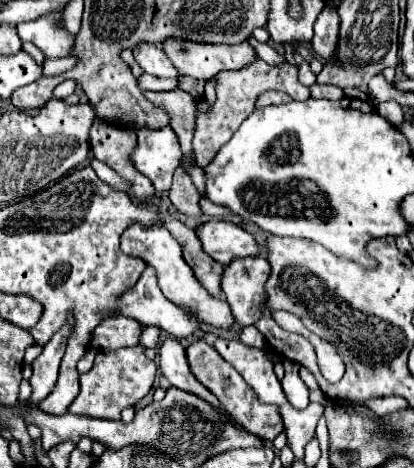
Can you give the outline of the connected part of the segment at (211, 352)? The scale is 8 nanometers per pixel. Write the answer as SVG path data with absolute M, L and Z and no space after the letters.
M198 340L198 342L194 342L194 346L186 348L186 356L188 356L188 364L190 364L194 376L224 404L224 408L240 422L240 426L246 432L260 436L260 440L264 440L266 444L270 444L280 434L282 420L280 420L278 408L276 406L270 408L270 406L262 404L258 400L256 392L246 384L246 380L228 362L224 362L224 358L220 358L218 352L210 344L206 344L204 340Z

